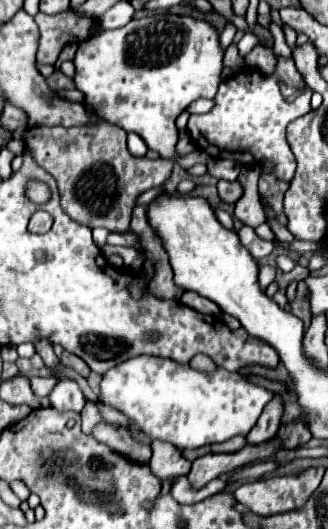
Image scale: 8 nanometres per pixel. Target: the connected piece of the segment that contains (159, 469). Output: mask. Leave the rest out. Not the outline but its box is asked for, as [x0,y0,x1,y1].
[151,441,191,480]

